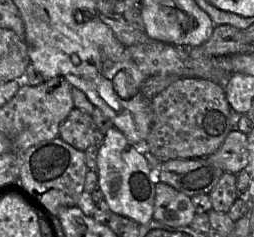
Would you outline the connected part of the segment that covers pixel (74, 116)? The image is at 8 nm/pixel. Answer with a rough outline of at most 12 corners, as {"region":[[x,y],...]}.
{"region":[[74,107],[58,137],[84,152],[104,134],[91,115]]}

